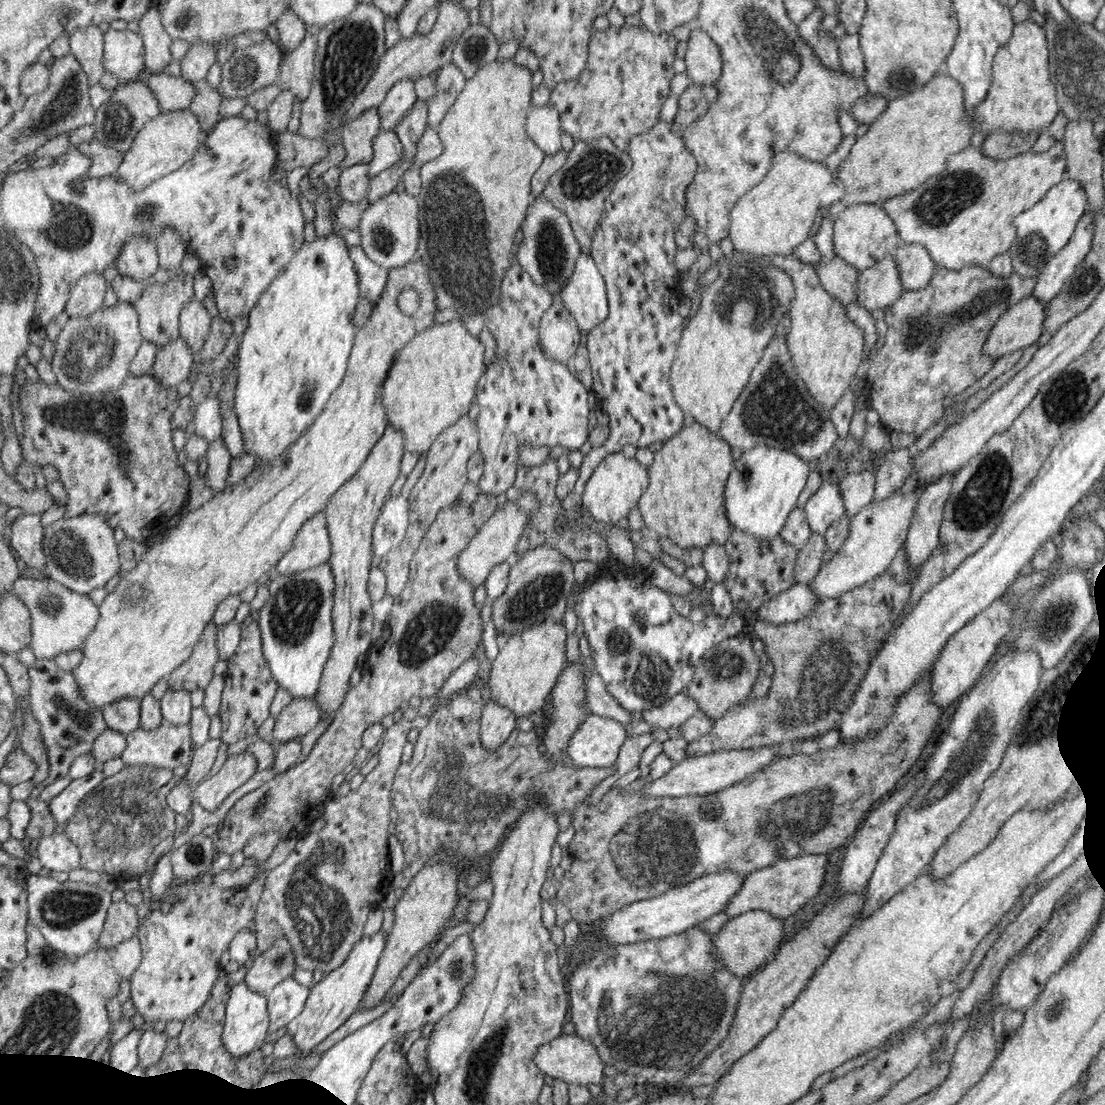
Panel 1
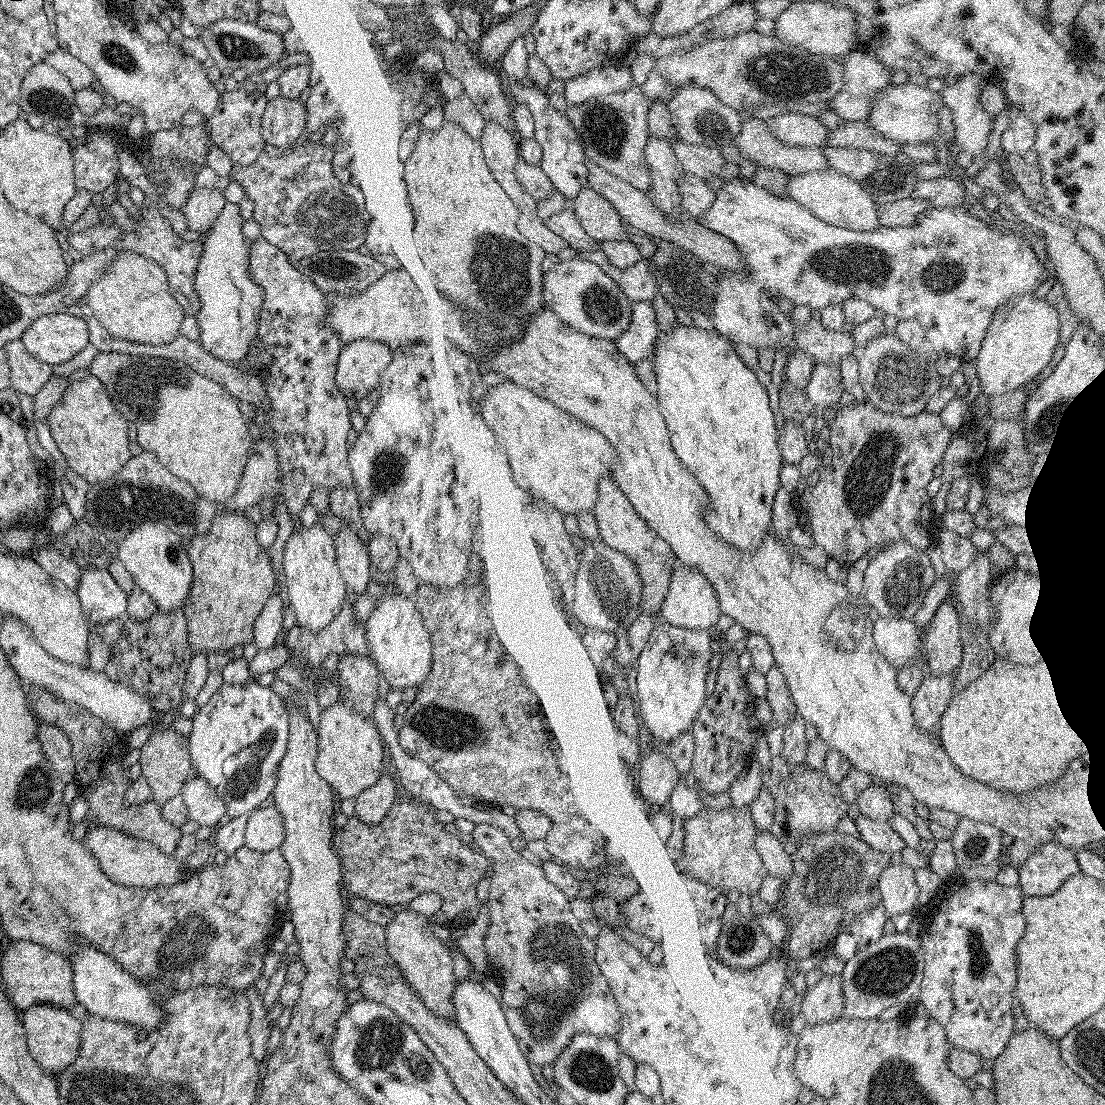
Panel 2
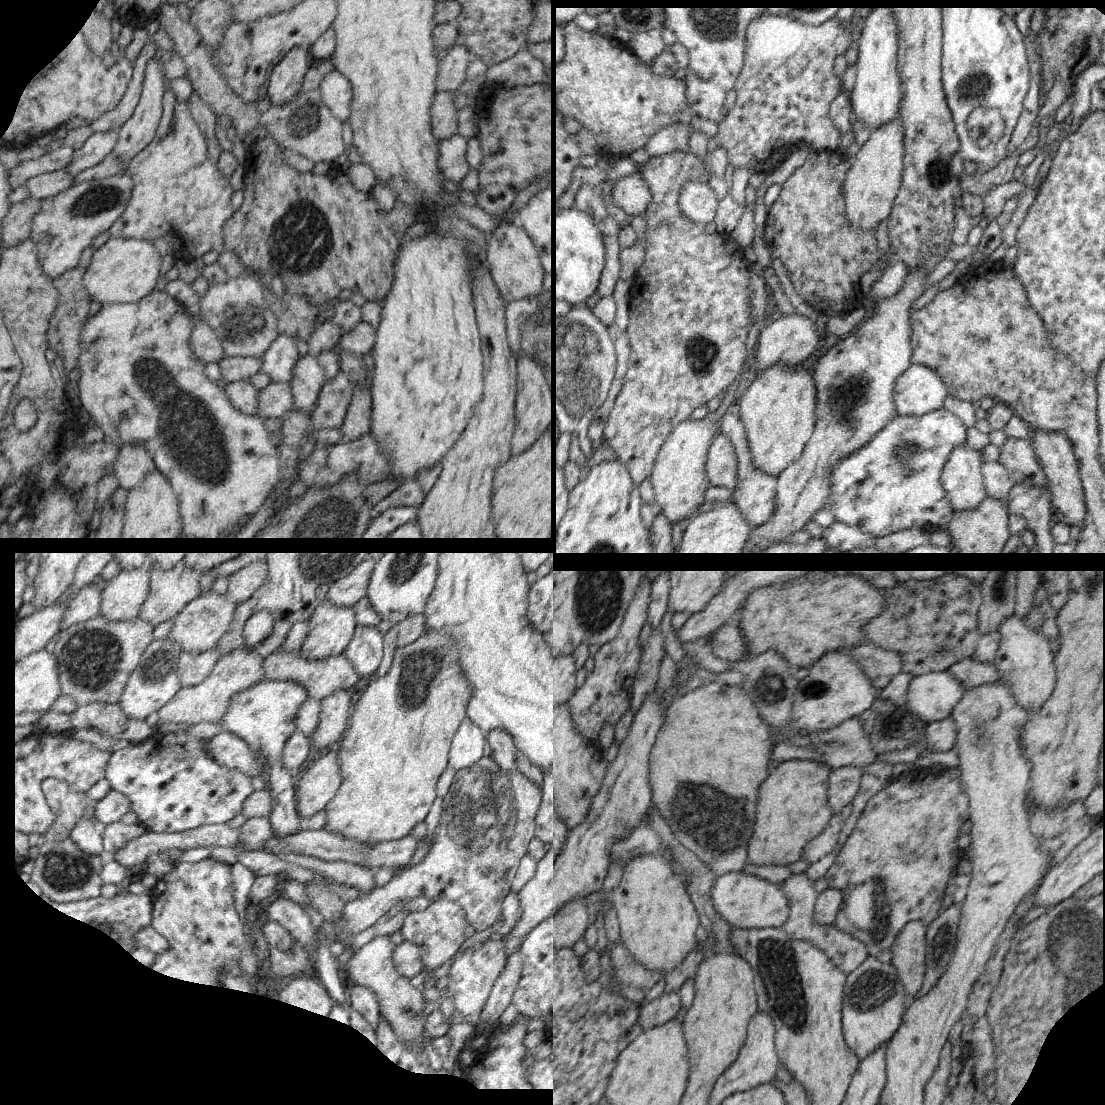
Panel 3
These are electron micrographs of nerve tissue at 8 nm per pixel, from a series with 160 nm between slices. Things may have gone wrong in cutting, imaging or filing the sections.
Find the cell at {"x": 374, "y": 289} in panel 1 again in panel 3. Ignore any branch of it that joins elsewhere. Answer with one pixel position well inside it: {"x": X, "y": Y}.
{"x": 379, "y": 529}

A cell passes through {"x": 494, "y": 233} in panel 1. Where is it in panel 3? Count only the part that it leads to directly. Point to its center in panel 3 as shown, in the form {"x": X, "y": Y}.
{"x": 407, "y": 720}

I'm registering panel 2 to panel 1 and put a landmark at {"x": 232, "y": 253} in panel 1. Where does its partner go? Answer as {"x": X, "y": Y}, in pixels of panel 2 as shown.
{"x": 763, "y": 304}

